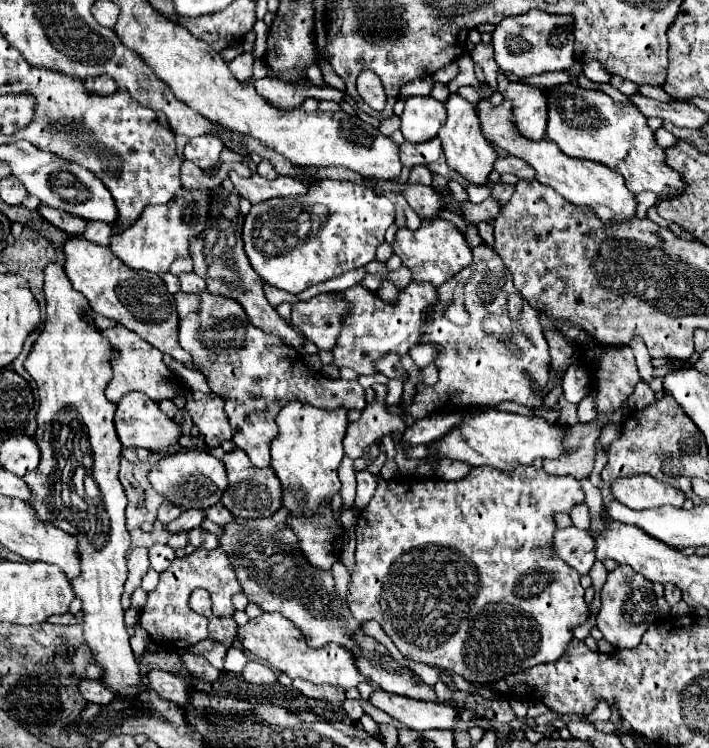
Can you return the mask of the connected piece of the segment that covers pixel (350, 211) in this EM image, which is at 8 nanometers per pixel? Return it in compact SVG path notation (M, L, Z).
M317 180L309 184L307 190L309 194L303 194L303 198L271 198L269 202L255 204L243 226L245 252L253 270L261 276L263 282L291 294L299 294L313 284L337 278L353 268L361 268L373 262L377 246L385 240L385 230L395 222L395 204L361 184Z

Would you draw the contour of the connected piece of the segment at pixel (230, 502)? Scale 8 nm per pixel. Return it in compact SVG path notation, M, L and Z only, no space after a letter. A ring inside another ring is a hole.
M235 448L233 452L227 452L223 458L227 478L229 478L229 490L225 490L221 504L235 516L235 518L267 518L275 514L281 508L281 484L271 468L255 468L249 466L249 456Z

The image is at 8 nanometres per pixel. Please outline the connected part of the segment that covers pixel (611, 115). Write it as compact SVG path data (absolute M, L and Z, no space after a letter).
M561 86L549 92L551 104L549 104L549 124L547 124L547 138L551 138L559 146L561 152L573 158L595 160L611 170L617 170L625 178L625 186L631 194L639 194L645 190L657 194L659 198L679 198L685 194L685 188L687 188L685 180L681 178L681 174L677 174L673 168L667 166L665 150L657 146L655 132L647 126L647 118L637 110L637 106L633 106L629 100L617 104L601 90L585 90L577 86L577 94L573 96L563 94L563 90L565 88Z

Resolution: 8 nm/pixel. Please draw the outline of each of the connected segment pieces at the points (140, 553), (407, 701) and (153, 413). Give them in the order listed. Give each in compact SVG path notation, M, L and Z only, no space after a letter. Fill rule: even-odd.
M133 548L133 552L129 554L129 580L126 580L124 592L122 594L121 603L124 610L131 606L131 594L133 590L139 586L141 576L149 570L149 557L147 548Z
M375 690L369 696L369 702L417 732L425 732L431 728L451 730L457 722L457 710L453 706L445 706L437 702L421 702L421 700L389 694L383 690Z
M129 392L129 394L125 394L125 398L121 398L121 402L117 402L115 428L117 428L117 436L123 446L139 446L139 448L147 448L151 452L167 450L181 436L179 426L159 410L157 402L153 402L151 398L147 398L141 392Z

